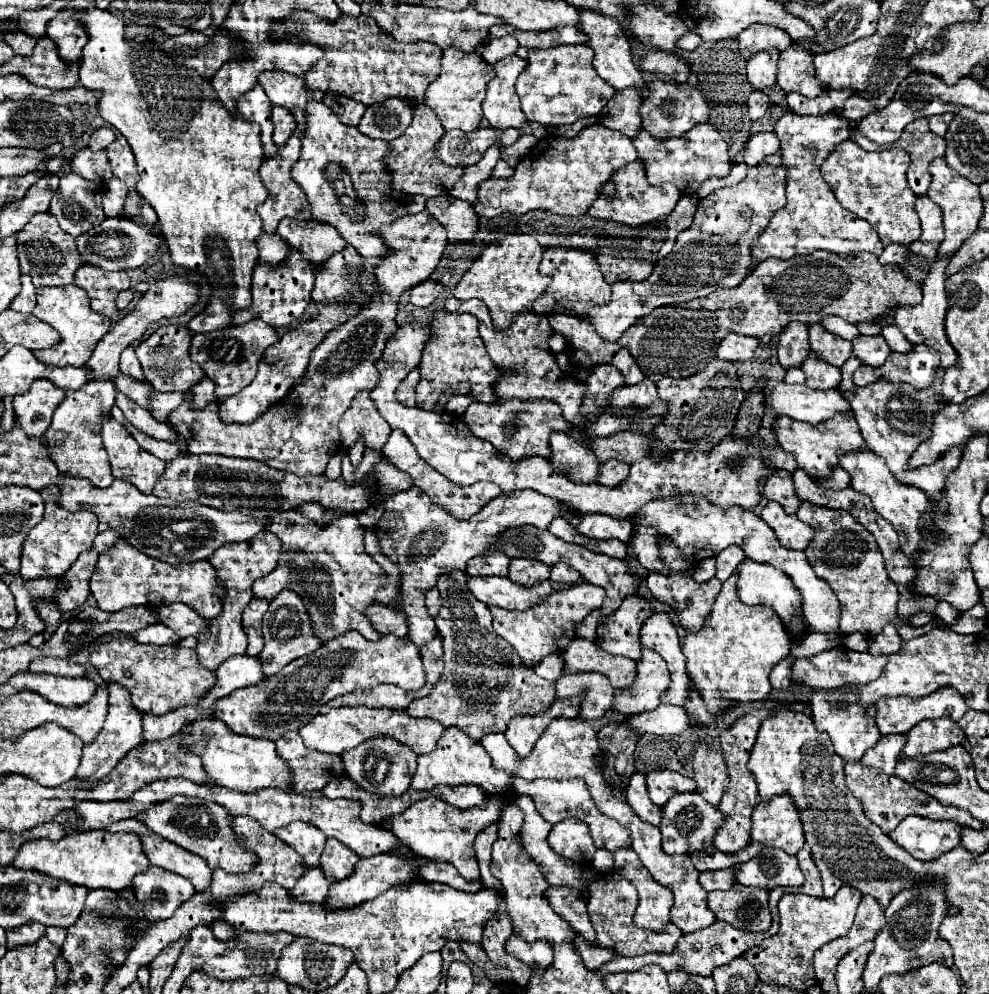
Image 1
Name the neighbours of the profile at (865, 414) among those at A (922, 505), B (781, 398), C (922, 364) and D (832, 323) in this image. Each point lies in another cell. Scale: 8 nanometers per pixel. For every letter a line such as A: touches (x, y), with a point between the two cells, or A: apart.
A: touches (896, 478)
B: touches (848, 402)
C: touches (895, 383)
D: apart

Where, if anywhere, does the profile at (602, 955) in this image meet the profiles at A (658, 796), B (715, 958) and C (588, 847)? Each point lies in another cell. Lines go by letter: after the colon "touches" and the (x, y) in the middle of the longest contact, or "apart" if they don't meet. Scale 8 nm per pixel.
A: apart
B: touches (606, 963)
C: apart

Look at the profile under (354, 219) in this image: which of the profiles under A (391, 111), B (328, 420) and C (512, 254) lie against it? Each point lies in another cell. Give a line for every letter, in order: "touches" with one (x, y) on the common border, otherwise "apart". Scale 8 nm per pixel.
A: touches (371, 136)
B: touches (385, 240)
C: apart

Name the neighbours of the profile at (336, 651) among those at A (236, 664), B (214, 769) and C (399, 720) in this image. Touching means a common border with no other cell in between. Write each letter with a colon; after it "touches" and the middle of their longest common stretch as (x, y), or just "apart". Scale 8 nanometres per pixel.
A: touches (244, 686)
B: touches (243, 734)
C: touches (308, 721)

